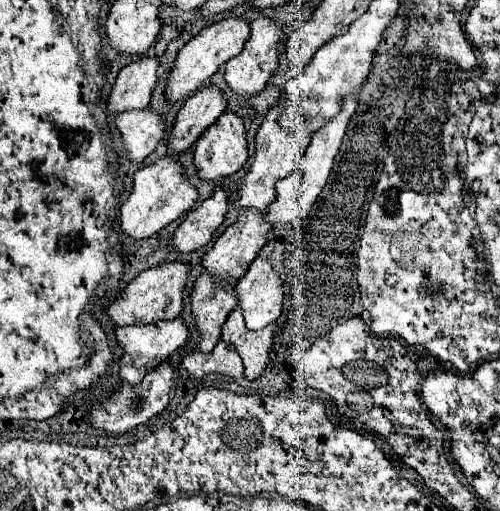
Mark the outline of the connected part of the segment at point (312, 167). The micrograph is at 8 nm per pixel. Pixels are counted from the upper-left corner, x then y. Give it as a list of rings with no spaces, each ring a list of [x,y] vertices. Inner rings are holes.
[[[356,96],[346,98],[344,104],[342,104],[340,114],[334,116],[324,128],[320,128],[312,136],[312,142],[310,142],[310,146],[306,150],[306,162],[302,164],[302,176],[298,176],[298,178],[288,176],[288,178],[282,178],[276,184],[276,200],[268,206],[266,222],[270,222],[270,224],[276,226],[276,224],[288,224],[288,222],[292,222],[296,218],[306,218],[308,216],[308,210],[316,202],[318,194],[322,192],[322,188],[324,188],[324,184],[326,184],[326,180],[330,176],[330,170],[332,170],[332,164],[334,164],[334,156],[338,154],[344,130],[348,126],[350,116],[354,114],[354,110],[356,110]]]

